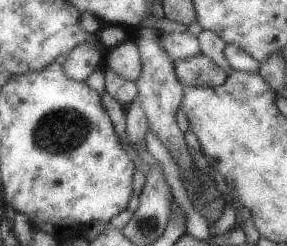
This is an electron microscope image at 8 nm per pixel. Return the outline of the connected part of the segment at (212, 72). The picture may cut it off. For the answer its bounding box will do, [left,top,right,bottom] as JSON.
[173,53,228,87]

